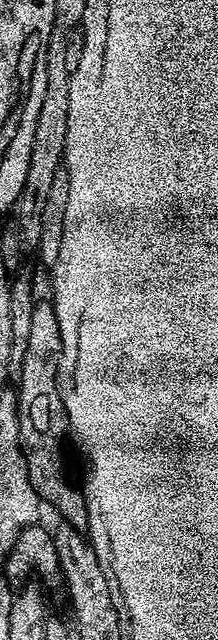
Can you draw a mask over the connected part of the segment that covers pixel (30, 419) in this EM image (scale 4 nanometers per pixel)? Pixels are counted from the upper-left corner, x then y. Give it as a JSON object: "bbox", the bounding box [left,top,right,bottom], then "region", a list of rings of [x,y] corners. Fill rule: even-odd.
{"bbox":[17,302,89,529],"region":[[[36,302],[33,322],[29,332],[29,346],[25,349],[25,361],[21,361],[21,373],[17,377],[19,401],[19,444],[25,457],[27,476],[40,500],[52,507],[62,522],[76,529],[87,523],[89,501],[78,486],[71,484],[67,476],[67,463],[63,460],[63,438],[69,435],[69,412],[64,392],[59,392],[59,358],[63,355],[63,339],[58,324],[54,302]]]}

